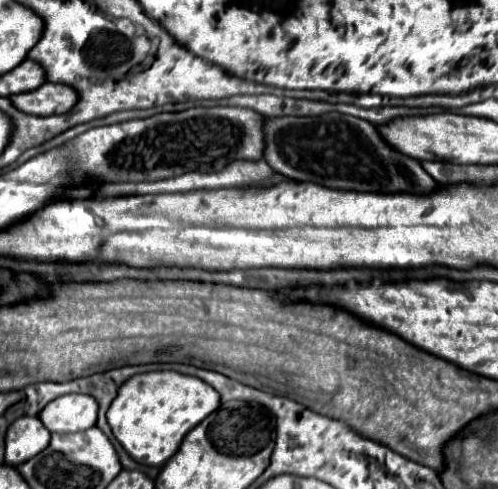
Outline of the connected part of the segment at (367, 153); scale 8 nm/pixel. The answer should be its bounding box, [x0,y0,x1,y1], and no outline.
[264,112,438,192]

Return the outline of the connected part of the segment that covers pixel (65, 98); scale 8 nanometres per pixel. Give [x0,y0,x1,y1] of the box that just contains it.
[10,82,78,116]

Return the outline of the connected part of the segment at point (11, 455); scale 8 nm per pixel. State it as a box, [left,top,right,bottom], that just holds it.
[6,416,50,466]

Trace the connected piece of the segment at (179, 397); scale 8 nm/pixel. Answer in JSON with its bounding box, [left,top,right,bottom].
[108,370,220,466]

